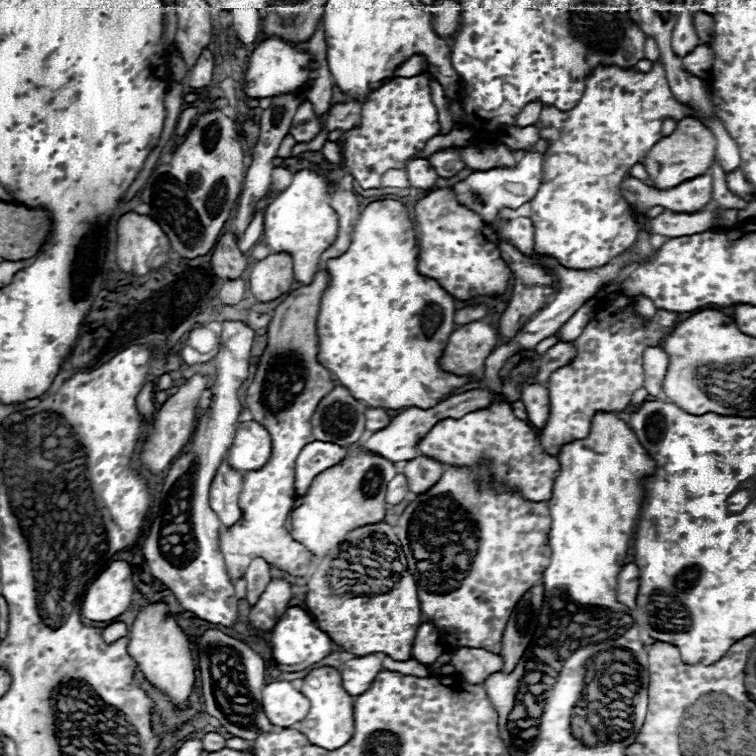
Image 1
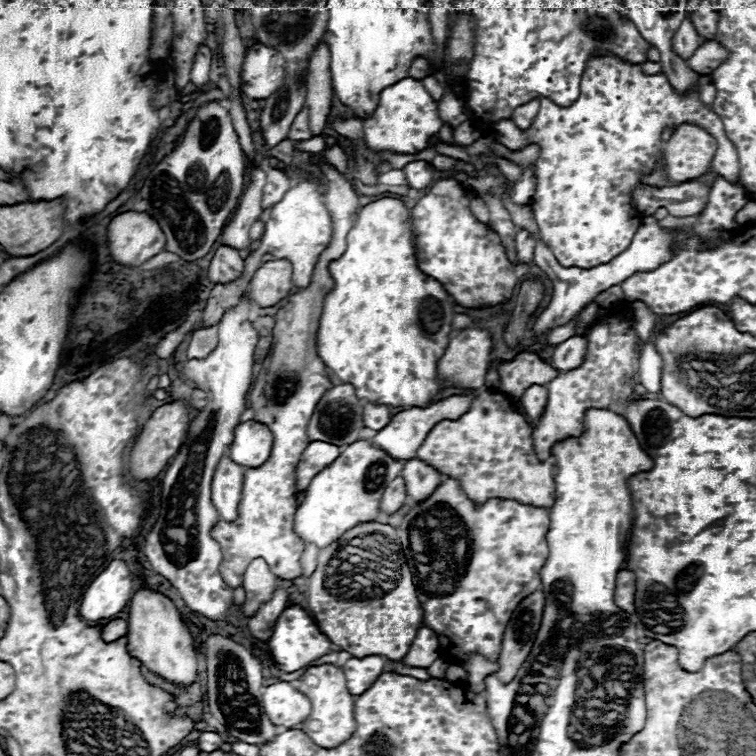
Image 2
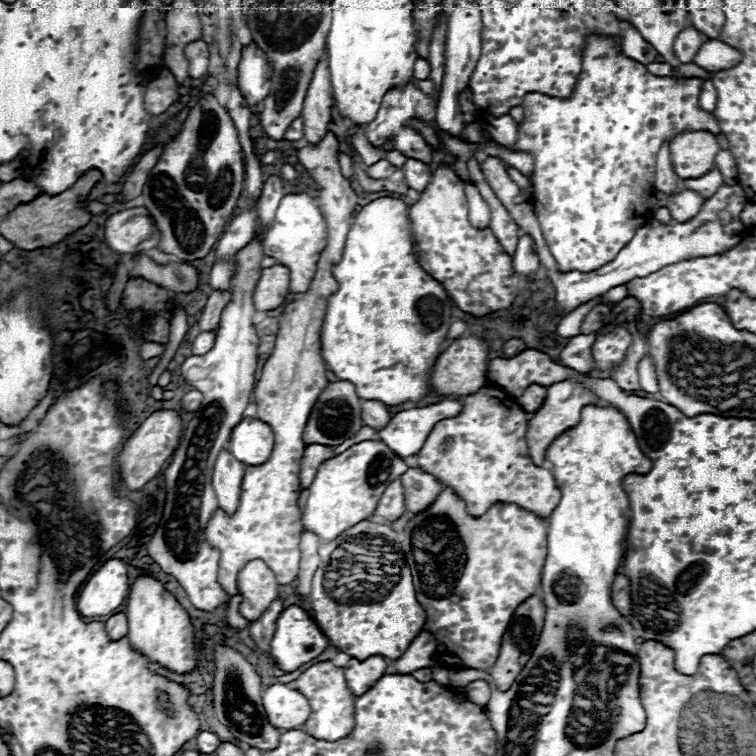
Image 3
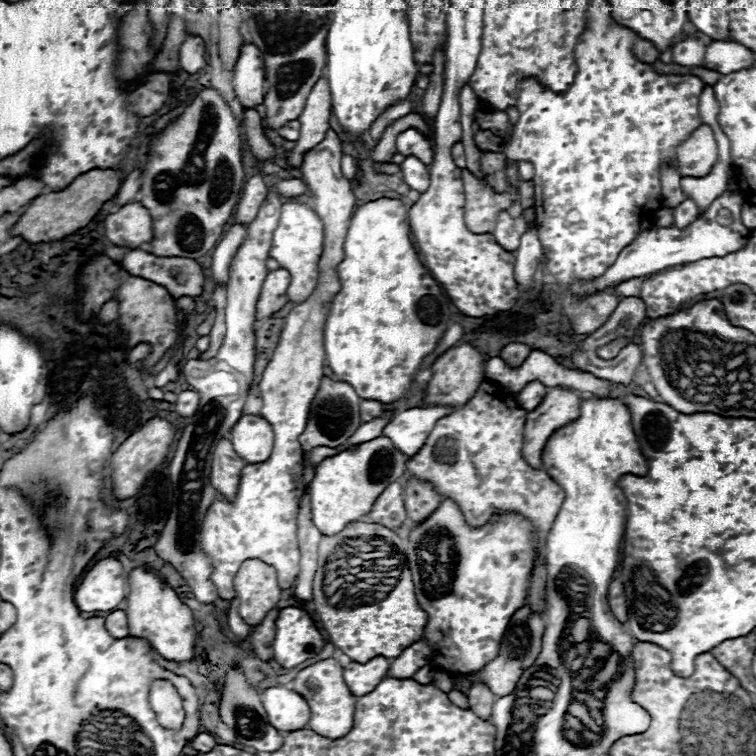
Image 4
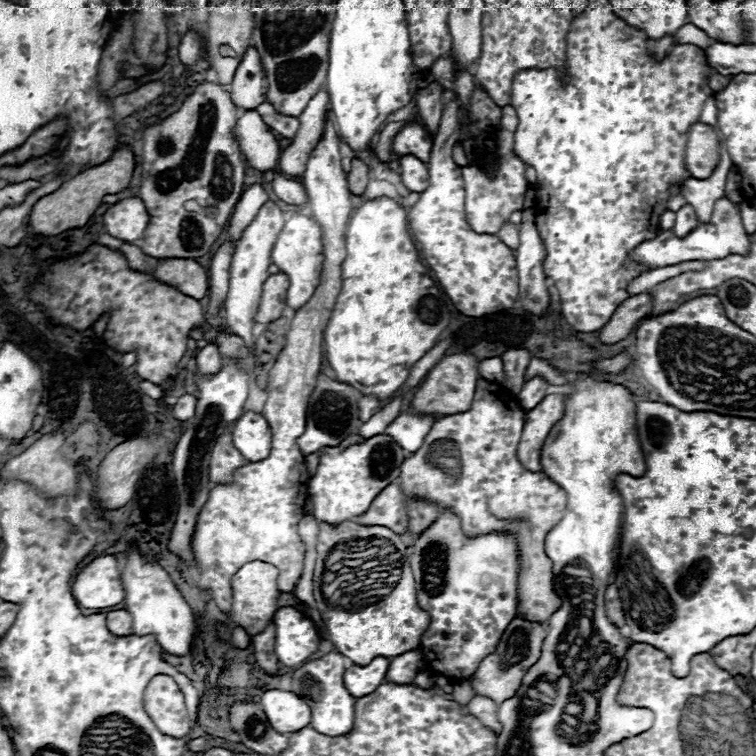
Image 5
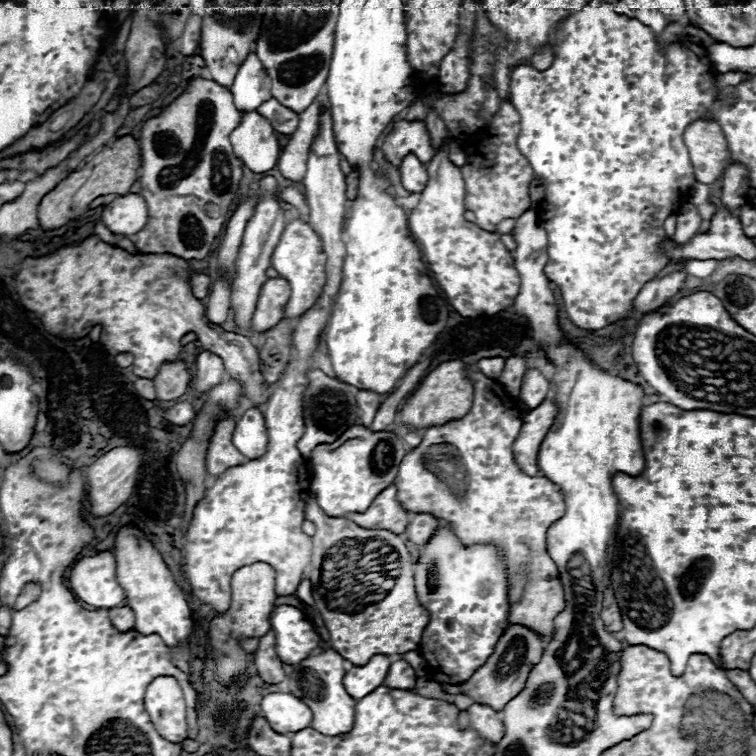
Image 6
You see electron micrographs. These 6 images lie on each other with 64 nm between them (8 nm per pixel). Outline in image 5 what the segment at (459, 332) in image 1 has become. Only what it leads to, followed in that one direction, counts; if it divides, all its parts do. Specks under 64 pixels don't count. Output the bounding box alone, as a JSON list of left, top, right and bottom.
[412,352,480,416]

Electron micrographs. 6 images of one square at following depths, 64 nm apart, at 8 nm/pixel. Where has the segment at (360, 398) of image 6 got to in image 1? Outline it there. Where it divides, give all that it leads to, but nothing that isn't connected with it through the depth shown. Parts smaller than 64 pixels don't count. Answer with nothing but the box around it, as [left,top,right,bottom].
[366,408,390,432]

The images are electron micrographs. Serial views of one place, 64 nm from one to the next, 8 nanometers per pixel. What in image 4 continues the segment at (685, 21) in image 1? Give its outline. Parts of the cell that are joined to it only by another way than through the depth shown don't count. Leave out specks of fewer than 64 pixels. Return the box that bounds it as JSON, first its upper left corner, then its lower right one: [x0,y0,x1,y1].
[674,36,704,66]

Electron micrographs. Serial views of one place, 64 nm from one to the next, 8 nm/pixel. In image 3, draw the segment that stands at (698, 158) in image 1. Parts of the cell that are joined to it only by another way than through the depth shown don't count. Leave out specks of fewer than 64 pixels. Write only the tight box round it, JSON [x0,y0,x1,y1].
[670,130,718,180]

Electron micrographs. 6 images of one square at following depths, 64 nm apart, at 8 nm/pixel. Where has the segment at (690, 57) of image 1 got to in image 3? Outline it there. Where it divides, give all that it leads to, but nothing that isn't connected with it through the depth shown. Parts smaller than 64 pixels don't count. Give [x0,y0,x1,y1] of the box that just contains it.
[694,40,740,72]

